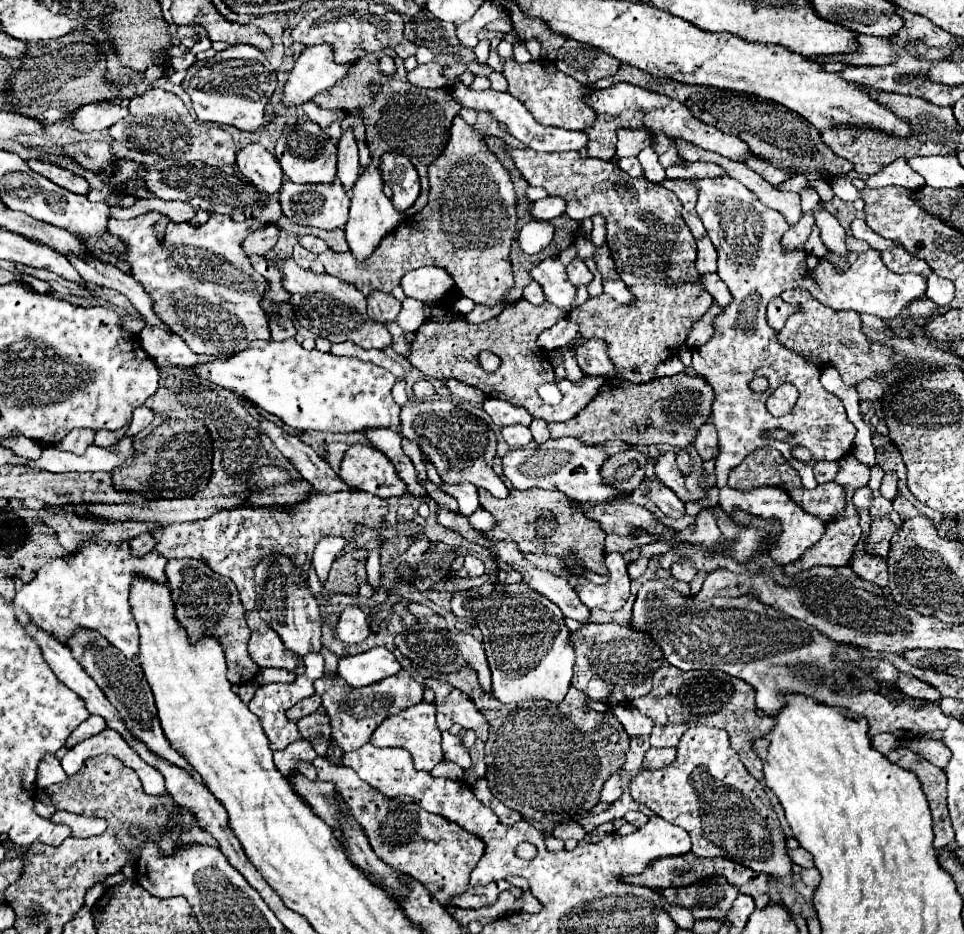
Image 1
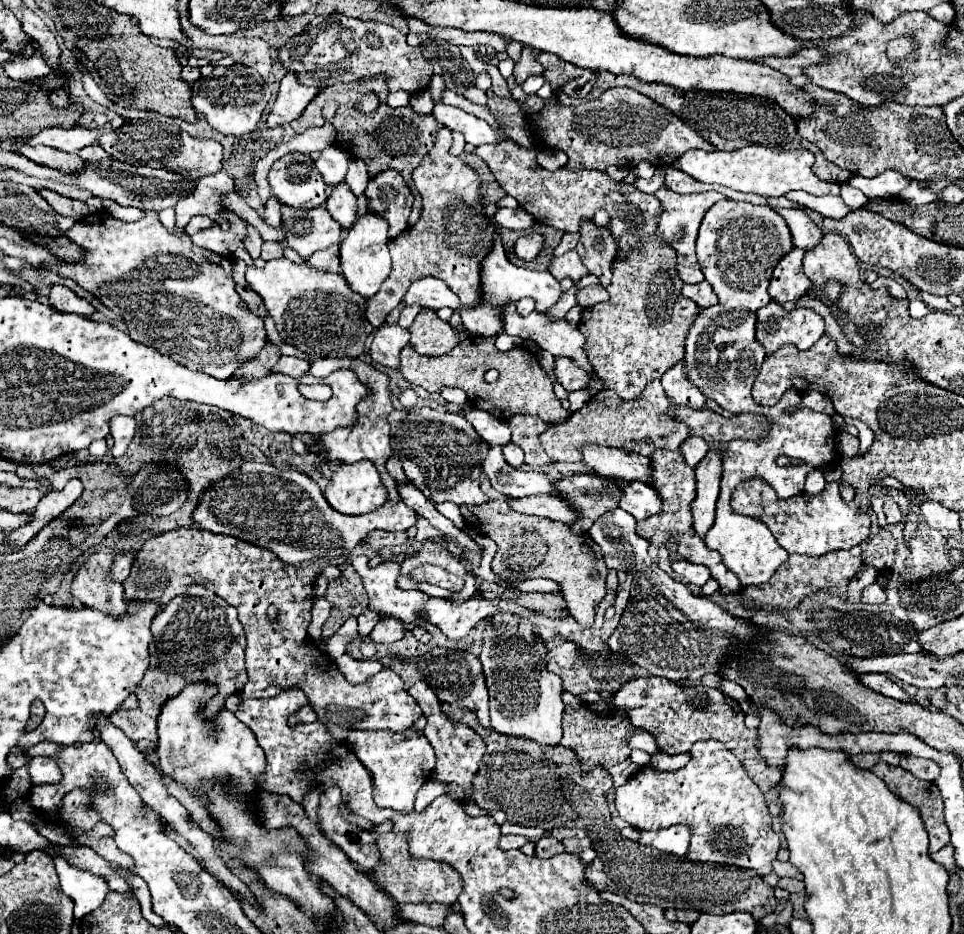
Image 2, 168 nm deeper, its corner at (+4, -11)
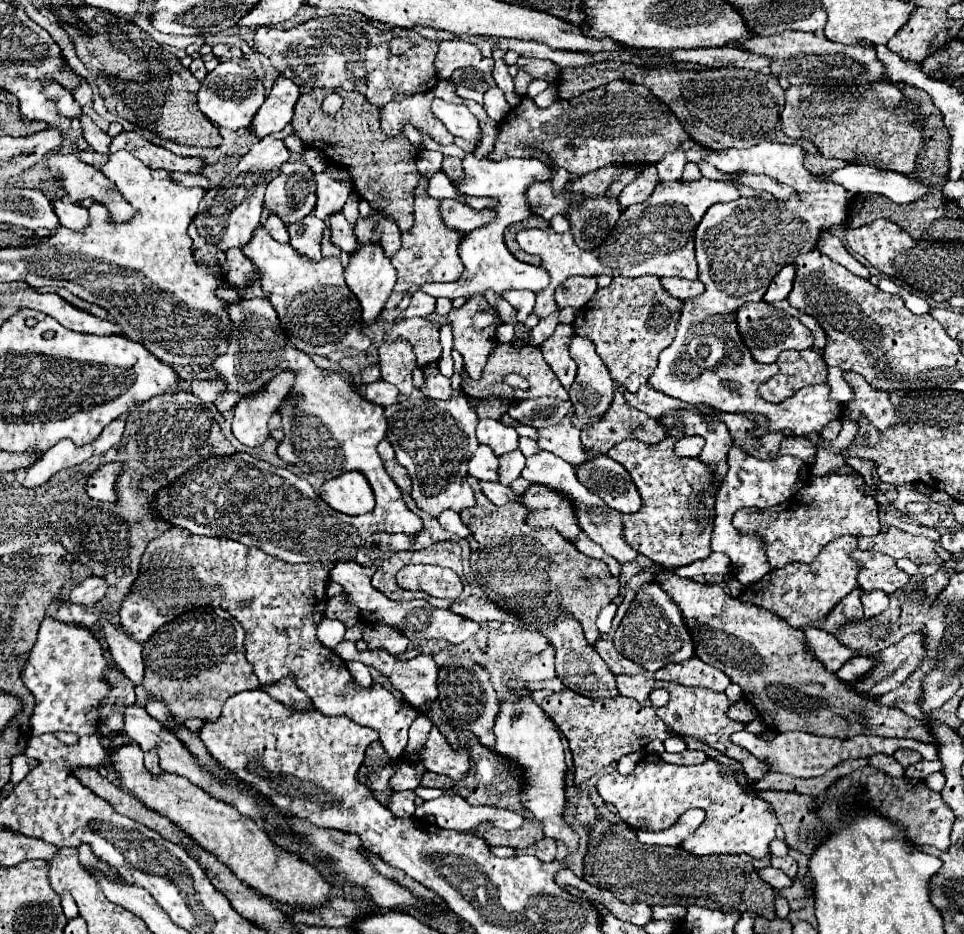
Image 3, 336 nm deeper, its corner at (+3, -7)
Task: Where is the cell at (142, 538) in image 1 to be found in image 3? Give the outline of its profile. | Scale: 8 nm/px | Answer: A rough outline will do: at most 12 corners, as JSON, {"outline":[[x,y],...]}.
{"outline":[[87,577],[71,591],[79,605],[95,605],[105,597],[101,577]]}

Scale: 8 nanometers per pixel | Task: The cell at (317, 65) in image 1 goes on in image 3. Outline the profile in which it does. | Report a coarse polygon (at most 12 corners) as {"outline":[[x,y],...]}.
{"outline":[[279,75],[251,123],[259,137],[293,119],[299,87]]}

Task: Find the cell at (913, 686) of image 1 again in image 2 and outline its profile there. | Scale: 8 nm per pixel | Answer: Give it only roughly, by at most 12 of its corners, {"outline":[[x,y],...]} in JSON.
{"outline":[[880,673],[858,675],[858,681],[886,697],[910,701],[908,695]]}

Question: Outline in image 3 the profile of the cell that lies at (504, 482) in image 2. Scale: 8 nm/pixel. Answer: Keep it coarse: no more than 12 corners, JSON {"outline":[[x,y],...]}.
{"outline":[[479,445],[469,459],[469,475],[499,481],[499,457],[489,445]]}

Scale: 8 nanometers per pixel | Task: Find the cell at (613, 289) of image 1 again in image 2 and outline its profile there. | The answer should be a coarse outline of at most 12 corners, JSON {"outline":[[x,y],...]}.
{"outline":[[602,285],[576,291],[576,303],[590,307],[608,301],[608,293]]}

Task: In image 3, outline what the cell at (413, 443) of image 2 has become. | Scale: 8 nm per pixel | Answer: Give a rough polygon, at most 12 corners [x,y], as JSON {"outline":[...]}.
{"outline":[[453,397],[385,409],[417,507],[475,505],[467,483],[477,413]]}

